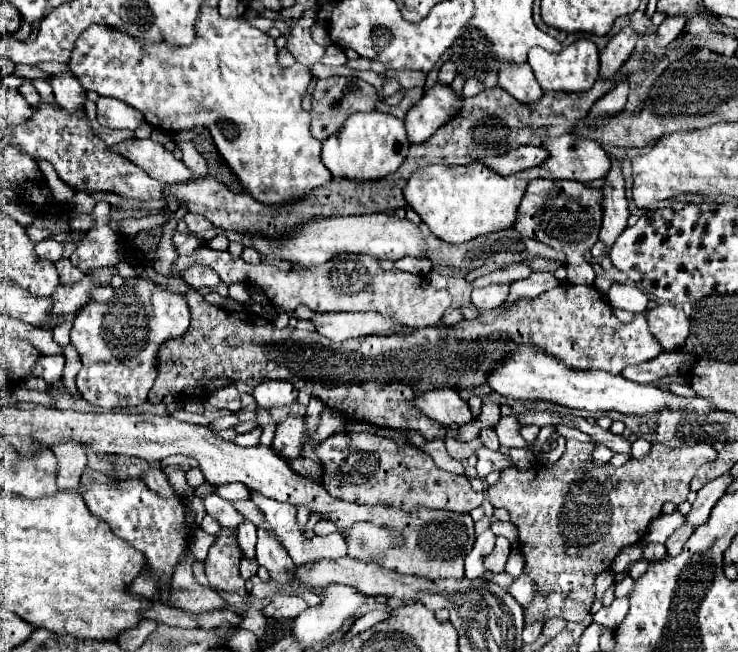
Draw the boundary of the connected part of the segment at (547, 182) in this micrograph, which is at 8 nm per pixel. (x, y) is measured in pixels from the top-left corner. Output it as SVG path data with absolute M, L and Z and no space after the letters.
M534 179L528 183L524 199L518 207L518 221L514 229L530 239L542 241L556 251L562 251L568 259L568 281L574 285L594 285L592 267L584 261L582 253L598 239L602 207L600 189L594 189L580 181L554 181L554 179Z

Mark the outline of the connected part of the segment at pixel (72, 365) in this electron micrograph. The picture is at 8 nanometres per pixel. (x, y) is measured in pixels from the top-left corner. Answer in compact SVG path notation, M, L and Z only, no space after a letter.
M68 345L66 349L64 349L64 357L66 357L66 367L64 367L64 385L66 385L66 389L68 389L68 393L74 397L74 399L78 399L80 395L78 395L78 391L76 391L76 375L78 375L78 371L80 371L80 359L78 359L78 353L76 353L76 349L72 347L72 345Z

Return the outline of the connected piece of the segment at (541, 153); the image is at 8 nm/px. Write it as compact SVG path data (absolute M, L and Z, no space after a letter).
M524 145L524 147L508 151L500 157L484 157L482 163L486 167L490 167L492 171L498 171L500 175L512 175L512 173L520 173L524 169L532 169L532 167L544 163L544 159L548 159L548 151L544 151L544 147Z

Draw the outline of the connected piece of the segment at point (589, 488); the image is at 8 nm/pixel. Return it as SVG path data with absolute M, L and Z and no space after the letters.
M568 441L564 455L550 469L536 467L528 471L518 471L516 467L506 467L500 473L496 485L488 489L488 499L494 507L508 509L512 523L518 527L520 551L524 555L524 575L534 583L534 599L524 609L524 621L546 623L554 617L564 621L582 621L594 603L594 577L610 571L614 557L630 545L636 545L648 531L652 519L656 519L666 501L674 505L686 501L690 491L690 481L700 465L714 461L718 457L716 449L708 443L696 443L694 447L670 449L666 445L652 445L650 453L642 459L630 459L622 467L612 467L604 463L596 467L592 463L592 443Z

